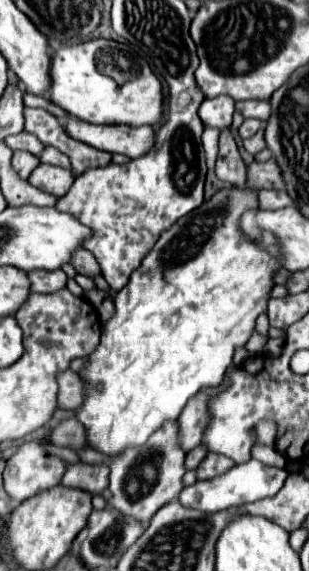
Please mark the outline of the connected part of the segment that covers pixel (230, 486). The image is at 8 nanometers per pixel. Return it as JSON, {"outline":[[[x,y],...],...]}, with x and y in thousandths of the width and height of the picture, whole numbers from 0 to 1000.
{"outline":[[[809,806],[790,813],[764,813],[751,823],[738,823],[718,834],[699,834],[686,841],[641,841],[621,851],[602,851],[576,876],[608,886],[608,890],[634,890],[654,897],[706,897],[706,893],[731,893],[751,886],[777,886],[777,883],[803,883],[803,879],[828,879],[867,869],[887,869],[926,844],[932,827],[919,820],[893,820],[893,816],[861,816],[835,806]]]}

